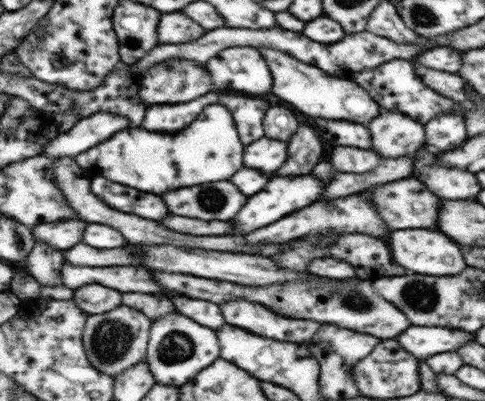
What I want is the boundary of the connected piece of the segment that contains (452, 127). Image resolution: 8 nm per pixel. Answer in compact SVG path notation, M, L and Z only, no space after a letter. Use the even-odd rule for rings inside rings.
M446 111L426 123L426 143L440 151L450 151L466 141L464 131L466 123L463 117L454 115L454 111Z

